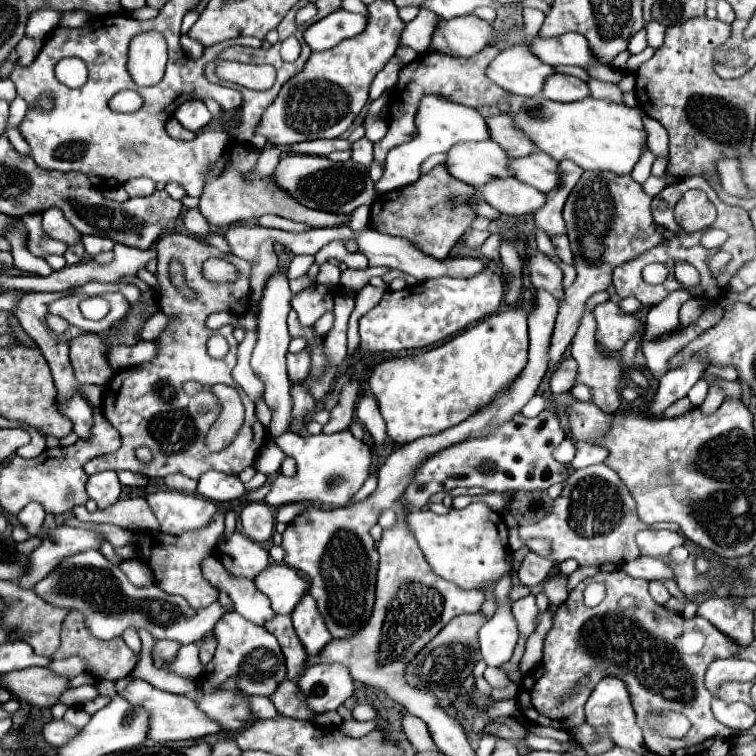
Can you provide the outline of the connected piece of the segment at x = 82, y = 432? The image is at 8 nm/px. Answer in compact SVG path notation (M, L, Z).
M77 394L65 404L63 412L73 422L73 432L81 440L89 440L91 428L93 428L93 408L91 408L91 404L83 396Z

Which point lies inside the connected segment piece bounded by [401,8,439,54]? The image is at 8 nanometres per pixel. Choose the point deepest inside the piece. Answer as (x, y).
(417, 34)

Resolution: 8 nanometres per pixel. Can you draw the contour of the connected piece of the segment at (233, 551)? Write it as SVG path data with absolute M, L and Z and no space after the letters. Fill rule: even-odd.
M239 532L225 538L225 546L223 546L223 538L221 538L217 552L223 554L223 556L219 556L219 560L223 562L225 570L231 576L243 576L243 578L255 580L255 576L269 566L267 550Z

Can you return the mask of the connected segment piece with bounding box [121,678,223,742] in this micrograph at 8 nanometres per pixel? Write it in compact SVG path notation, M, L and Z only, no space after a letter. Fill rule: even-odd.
M131 680L125 692L121 694L123 698L131 700L135 706L143 706L151 714L151 728L149 728L149 738L155 742L177 742L177 740L197 740L209 734L217 734L223 730L223 726L217 720L211 720L209 716L203 714L203 710L197 708L197 702L181 696L181 694L171 694L163 692L155 686L151 686L145 680Z

